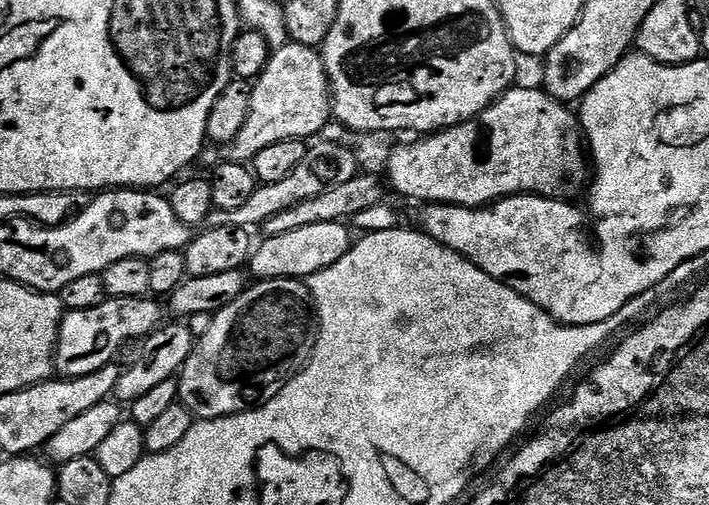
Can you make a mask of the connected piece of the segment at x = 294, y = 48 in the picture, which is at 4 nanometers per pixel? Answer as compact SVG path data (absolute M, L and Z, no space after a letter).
M289 42L269 55L264 72L252 84L250 114L246 118L246 126L238 130L229 144L216 151L220 152L220 156L208 150L203 153L202 160L208 166L215 166L225 160L251 162L259 152L266 150L266 146L274 146L274 142L307 141L308 136L319 137L319 132L330 121L331 111L332 97L323 55L315 48Z

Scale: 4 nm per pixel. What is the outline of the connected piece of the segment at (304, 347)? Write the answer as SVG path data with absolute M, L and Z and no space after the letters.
M256 280L249 283L248 287L244 289L244 292L238 294L238 298L234 298L234 302L230 302L230 306L226 306L223 310L213 315L210 322L210 330L206 330L206 334L195 341L190 358L184 363L183 368L178 373L179 403L184 404L186 410L190 410L192 417L198 420L216 420L219 417L233 416L239 412L246 412L250 408L258 408L270 398L274 398L274 394L278 394L278 390L282 390L282 386L286 386L290 380L304 369L304 365L312 357L317 335L318 321L316 319L312 290L305 281Z

